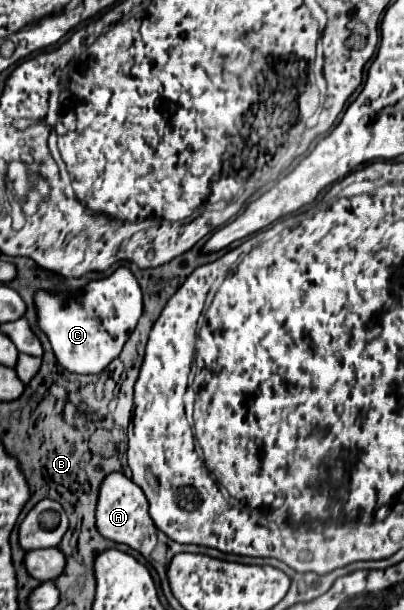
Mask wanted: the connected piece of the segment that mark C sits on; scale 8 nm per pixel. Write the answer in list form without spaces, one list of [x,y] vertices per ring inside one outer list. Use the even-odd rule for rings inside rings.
[[[119,266],[107,278],[89,280],[87,286],[81,288],[81,294],[75,294],[75,296],[71,296],[67,292],[37,290],[33,294],[33,302],[35,302],[37,324],[45,332],[45,336],[49,338],[55,358],[61,362],[59,366],[63,366],[75,374],[99,374],[103,368],[107,368],[109,362],[121,354],[123,344],[127,342],[129,334],[133,332],[133,328],[135,328],[135,324],[143,312],[141,286],[127,266]]]

